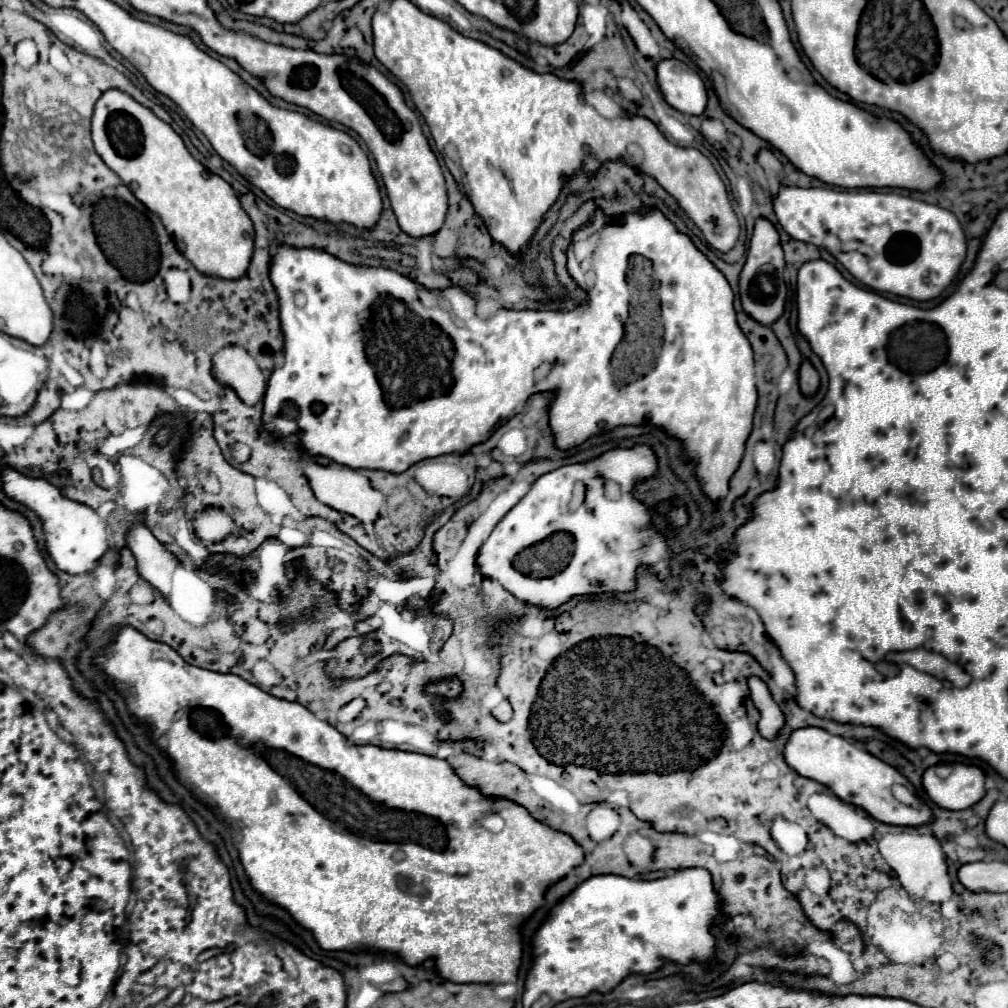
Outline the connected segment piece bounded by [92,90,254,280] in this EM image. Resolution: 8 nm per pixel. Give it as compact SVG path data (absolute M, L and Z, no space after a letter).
M106 90L94 106L92 116L92 142L104 164L120 176L120 180L132 188L134 196L144 202L144 206L160 216L172 240L178 244L180 252L204 274L234 280L244 276L250 266L254 250L254 226L248 214L242 210L232 186L216 174L204 176L206 168L192 158L182 138L162 122L152 110L136 102L122 90Z

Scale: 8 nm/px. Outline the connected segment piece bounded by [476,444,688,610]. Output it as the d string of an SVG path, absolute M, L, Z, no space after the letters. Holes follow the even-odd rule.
M634 444L632 448L618 446L606 450L598 458L566 464L542 474L528 494L494 526L488 544L484 542L480 546L476 564L482 578L496 580L518 600L546 610L554 610L574 596L632 592L636 588L636 570L640 566L650 568L658 580L666 580L670 576L670 558L674 556L668 542L674 538L674 530L682 530L688 524L688 512L684 506L674 506L674 500L664 500L654 508L648 508L632 496L636 482L648 480L656 474L658 458L648 444ZM600 474L616 474L616 484L612 478ZM578 480L586 486L584 502L576 510L570 510L574 484ZM654 516L662 516L668 522L664 530L654 526ZM554 532L564 532L566 538L576 538L576 554L574 546L570 546L570 558L564 560L566 564L558 574L550 578L530 578L512 566L520 550L540 544Z

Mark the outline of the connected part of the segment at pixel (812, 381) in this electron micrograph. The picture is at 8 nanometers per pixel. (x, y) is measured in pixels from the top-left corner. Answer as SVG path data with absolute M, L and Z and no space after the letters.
M802 360L800 364L800 388L804 394L814 394L818 390L818 384L820 384L820 376L816 372L816 368L812 366L810 360Z

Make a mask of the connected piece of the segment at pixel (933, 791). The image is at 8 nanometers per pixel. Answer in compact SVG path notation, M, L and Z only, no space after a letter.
M952 764L944 768L944 774L932 766L924 772L922 786L930 800L946 810L966 810L986 794L984 772L966 764Z

